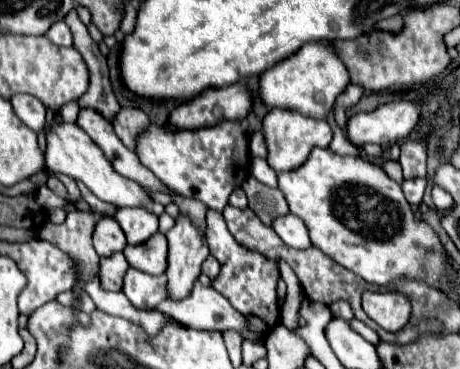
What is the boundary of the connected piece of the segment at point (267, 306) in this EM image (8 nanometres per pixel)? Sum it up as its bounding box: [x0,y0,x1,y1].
[206,210,280,336]

